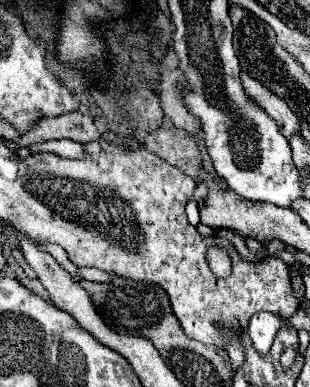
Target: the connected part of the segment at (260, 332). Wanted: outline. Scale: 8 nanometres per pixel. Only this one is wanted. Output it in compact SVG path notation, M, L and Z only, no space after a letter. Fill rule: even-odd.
M259 312L249 322L249 336L257 348L257 352L267 352L273 344L275 332L281 328L281 320L275 314Z

